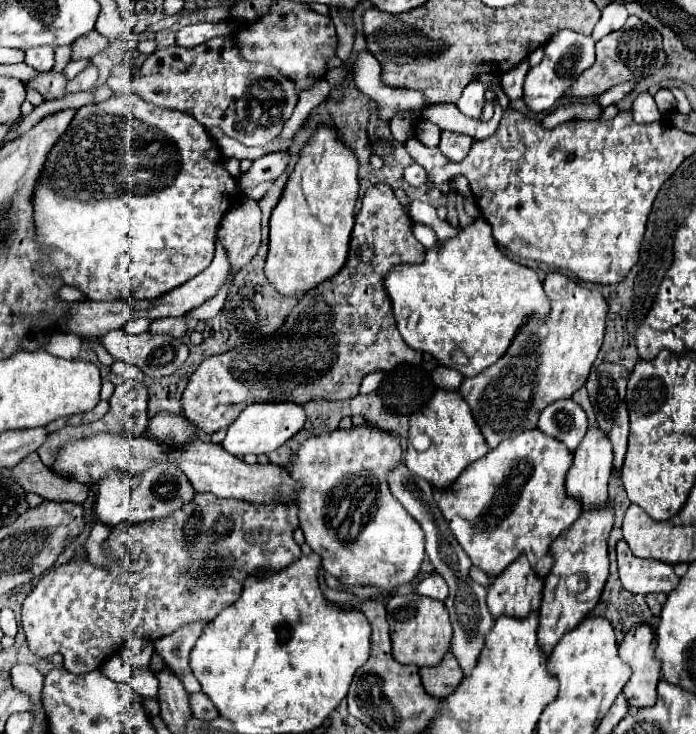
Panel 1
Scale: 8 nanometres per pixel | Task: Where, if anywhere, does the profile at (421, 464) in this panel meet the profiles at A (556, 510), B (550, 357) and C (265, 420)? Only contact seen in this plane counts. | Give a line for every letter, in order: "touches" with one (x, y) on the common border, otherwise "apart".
A: touches (460, 473)
B: touches (473, 418)
C: apart

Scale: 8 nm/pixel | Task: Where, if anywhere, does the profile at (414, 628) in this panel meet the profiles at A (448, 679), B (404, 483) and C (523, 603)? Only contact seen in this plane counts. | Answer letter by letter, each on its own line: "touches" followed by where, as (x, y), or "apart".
A: touches (435, 664)
B: touches (450, 622)
C: apart

